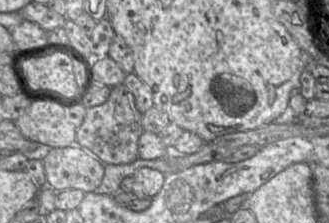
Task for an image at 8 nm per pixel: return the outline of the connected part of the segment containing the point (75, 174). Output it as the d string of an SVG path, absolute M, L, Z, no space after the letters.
M78 144L45 149L42 162L46 184L56 192L69 189L94 192L103 180L105 164Z

